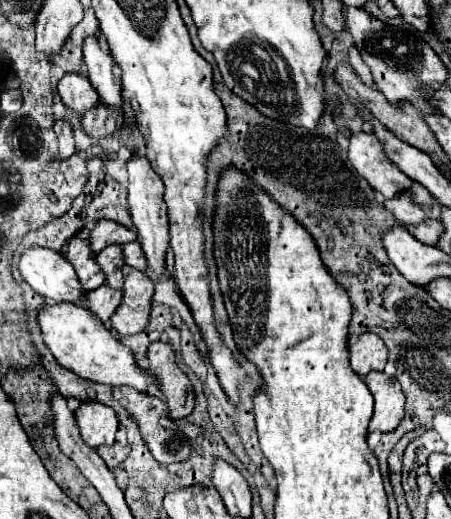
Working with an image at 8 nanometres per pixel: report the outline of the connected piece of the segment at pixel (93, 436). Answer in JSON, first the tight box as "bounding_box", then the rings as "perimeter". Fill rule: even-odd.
{"bounding_box":[75,402,119,450],"perimeter":[[[85,402],[75,410],[75,424],[79,436],[87,446],[97,450],[99,446],[113,446],[119,428],[117,416],[109,406],[99,402]]]}

